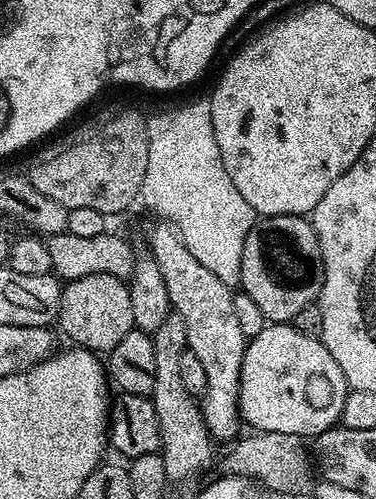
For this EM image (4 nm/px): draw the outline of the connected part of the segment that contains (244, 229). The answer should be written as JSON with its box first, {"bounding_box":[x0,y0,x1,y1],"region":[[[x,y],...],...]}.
{"bounding_box":[144,100,257,287],"region":[[[210,100],[191,101],[147,117],[149,167],[145,167],[144,201],[157,218],[178,233],[190,254],[230,287],[239,285],[241,251],[257,214],[233,187],[217,147]]]}

